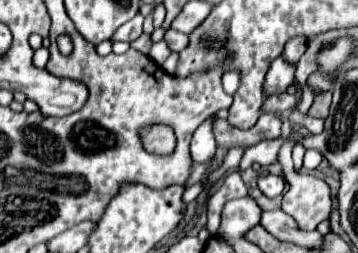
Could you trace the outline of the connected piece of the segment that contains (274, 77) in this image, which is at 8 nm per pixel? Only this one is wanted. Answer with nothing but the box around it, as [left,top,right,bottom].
[264,56,296,94]

